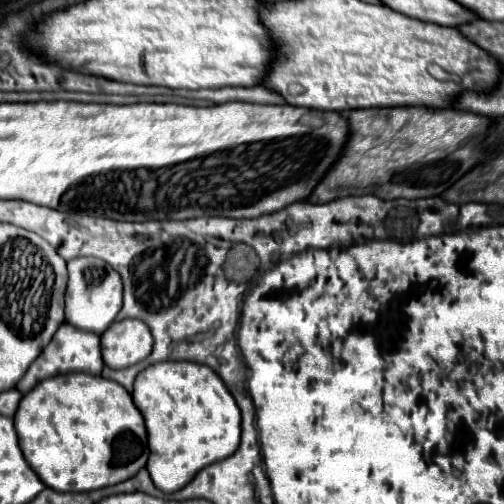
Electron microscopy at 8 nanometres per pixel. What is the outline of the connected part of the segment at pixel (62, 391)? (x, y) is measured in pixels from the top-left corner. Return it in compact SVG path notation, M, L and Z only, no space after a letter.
M62 374L46 378L36 384L26 396L22 396L20 406L14 414L14 426L20 442L20 450L32 470L40 476L46 486L60 492L90 492L118 484L132 478L148 460L146 428L140 410L134 406L132 396L116 382L108 382L102 376L92 374Z

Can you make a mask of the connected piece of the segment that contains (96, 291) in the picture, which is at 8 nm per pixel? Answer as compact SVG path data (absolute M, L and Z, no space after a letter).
M74 258L68 262L66 288L66 322L88 332L102 334L118 316L122 308L122 280L120 274L98 258Z

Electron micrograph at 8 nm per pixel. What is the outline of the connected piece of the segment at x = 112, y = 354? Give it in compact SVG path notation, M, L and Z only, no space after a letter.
M114 322L102 336L102 360L108 368L120 370L134 366L152 352L152 336L144 322Z

